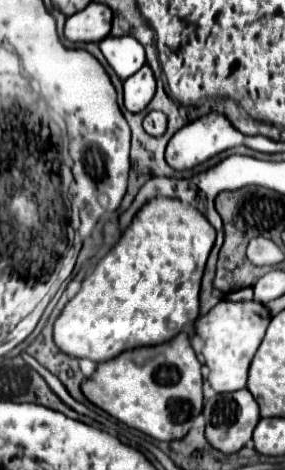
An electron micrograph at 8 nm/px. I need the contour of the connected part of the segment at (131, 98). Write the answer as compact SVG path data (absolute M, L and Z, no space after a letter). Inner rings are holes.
M145 64L139 72L123 82L125 88L125 108L129 112L141 112L151 102L155 94L155 76L151 68Z

